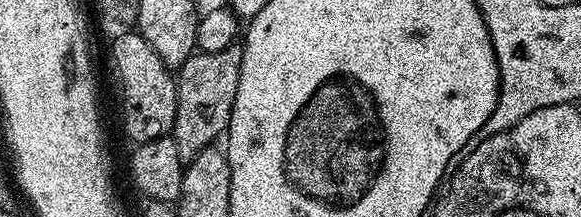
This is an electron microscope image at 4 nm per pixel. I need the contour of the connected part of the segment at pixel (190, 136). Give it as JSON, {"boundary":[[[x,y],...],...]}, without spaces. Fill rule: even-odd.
{"boundary":[[[236,44],[221,48],[221,52],[196,52],[185,64],[178,67],[175,91],[177,92],[177,116],[173,137],[177,152],[185,160],[195,158],[208,149],[215,137],[227,129],[233,100],[237,96],[239,69],[243,59],[243,47]]]}

